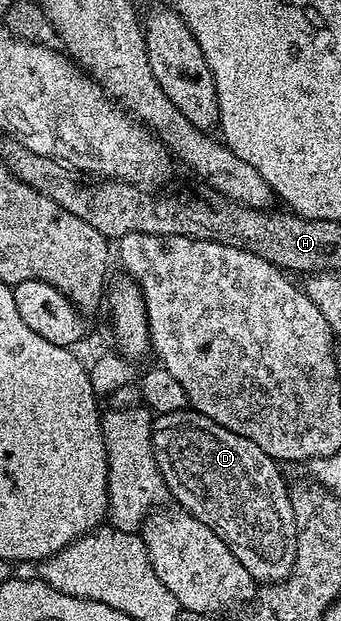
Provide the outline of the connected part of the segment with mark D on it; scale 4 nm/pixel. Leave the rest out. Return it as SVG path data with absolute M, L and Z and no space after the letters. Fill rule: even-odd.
M190 407L156 416L151 426L151 438L153 439L153 455L157 459L157 467L161 471L163 481L167 484L168 494L172 498L175 496L180 501L179 505L184 510L191 513L201 523L205 523L208 529L215 532L228 545L229 551L240 560L241 566L248 571L249 575L254 577L256 582L262 583L262 581L267 581L263 583L274 583L285 580L295 567L297 523L295 522L295 512L291 506L291 494L288 482L283 482L283 473L279 470L282 469L280 462L276 461L274 457L270 457L265 451L261 451L261 447L257 447L257 443L253 443L249 439L245 439L241 435L237 435L217 423L213 423L213 419L195 412Z

